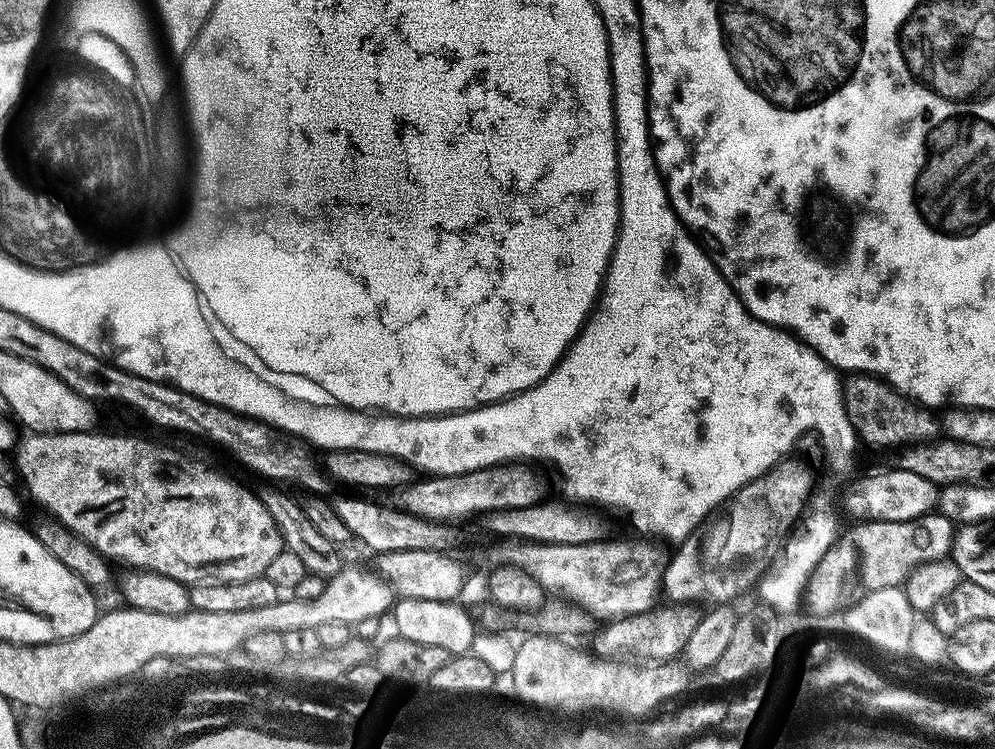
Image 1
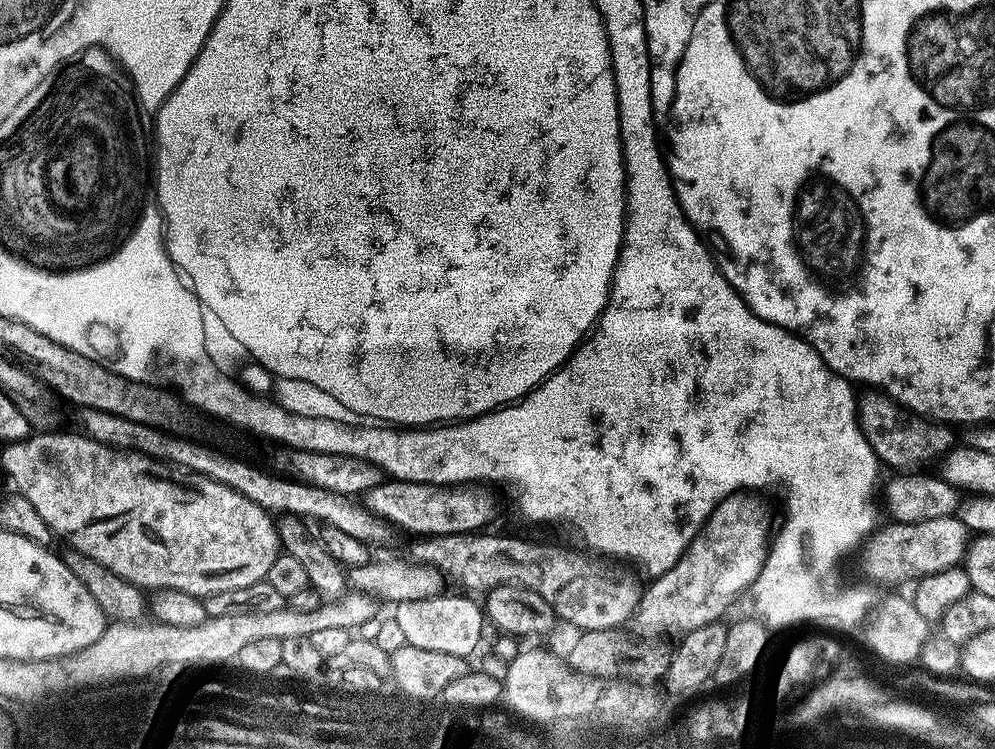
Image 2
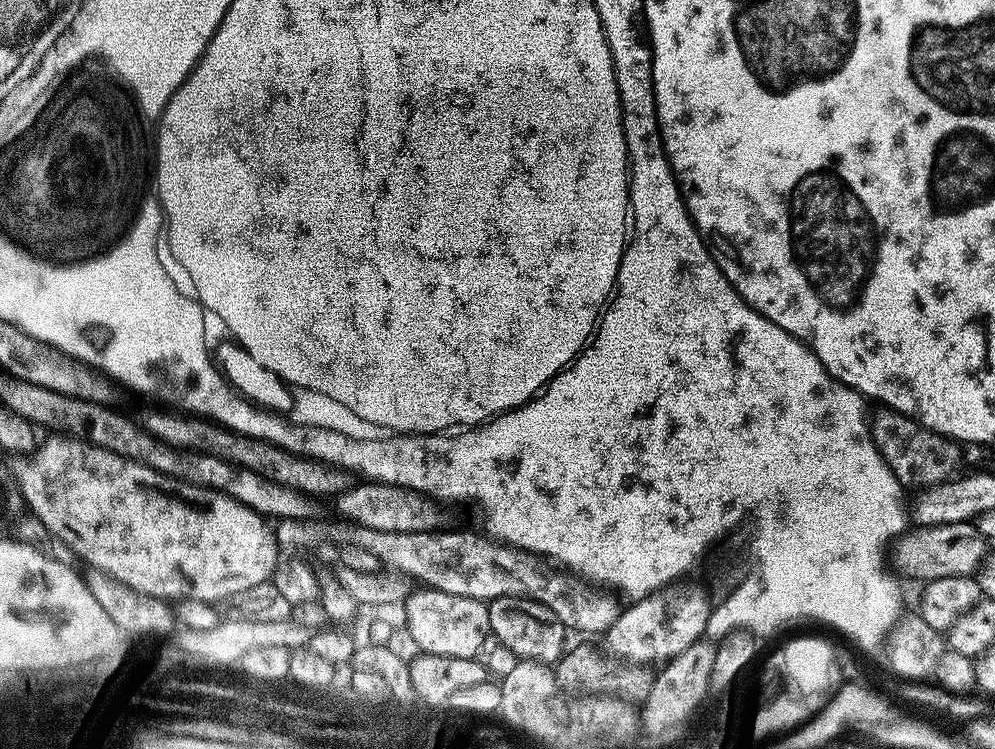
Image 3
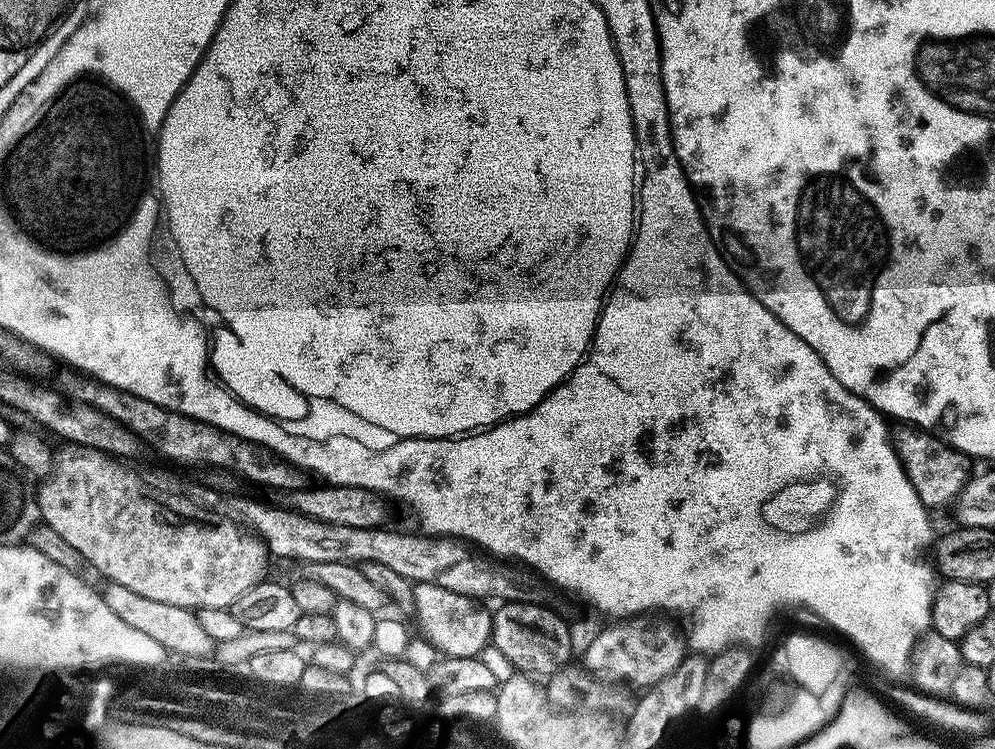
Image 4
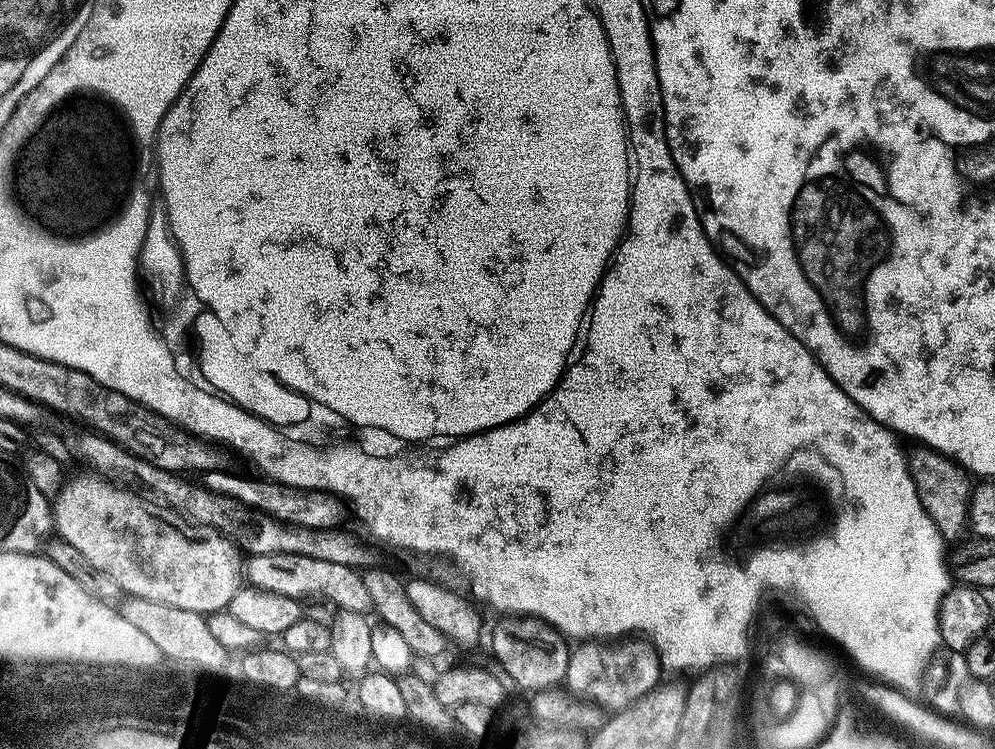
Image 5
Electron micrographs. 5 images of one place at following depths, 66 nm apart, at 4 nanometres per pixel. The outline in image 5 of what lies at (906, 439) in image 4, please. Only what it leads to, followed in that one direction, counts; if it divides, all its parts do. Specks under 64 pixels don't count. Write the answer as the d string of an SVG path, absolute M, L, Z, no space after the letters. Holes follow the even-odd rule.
M923 446L911 453L910 467L916 488L920 491L920 501L930 518L938 526L938 530L944 535L945 541L963 541L964 535L970 532L970 513L972 510L972 493L974 491L974 480L969 473L965 472L962 465L957 464L949 456L943 456L935 452L933 448Z

